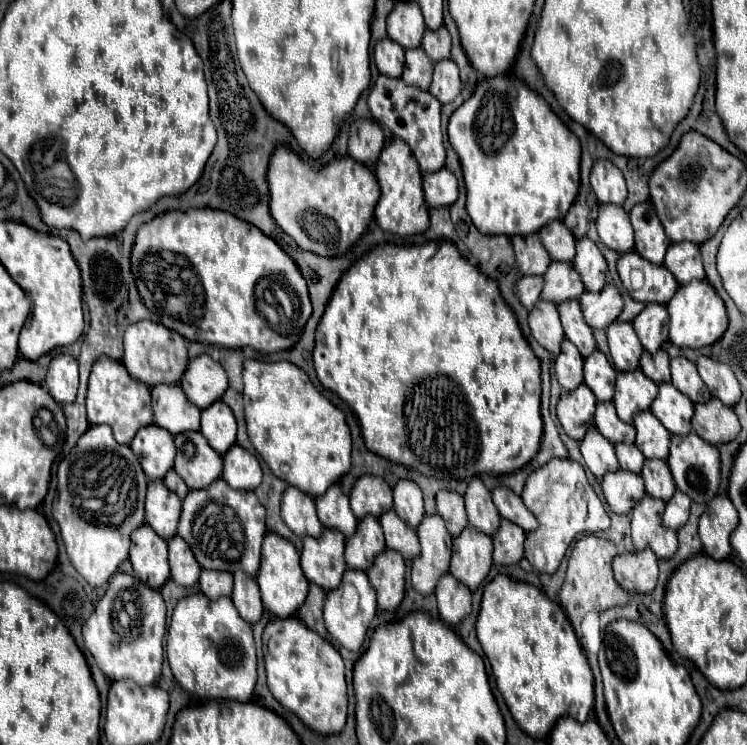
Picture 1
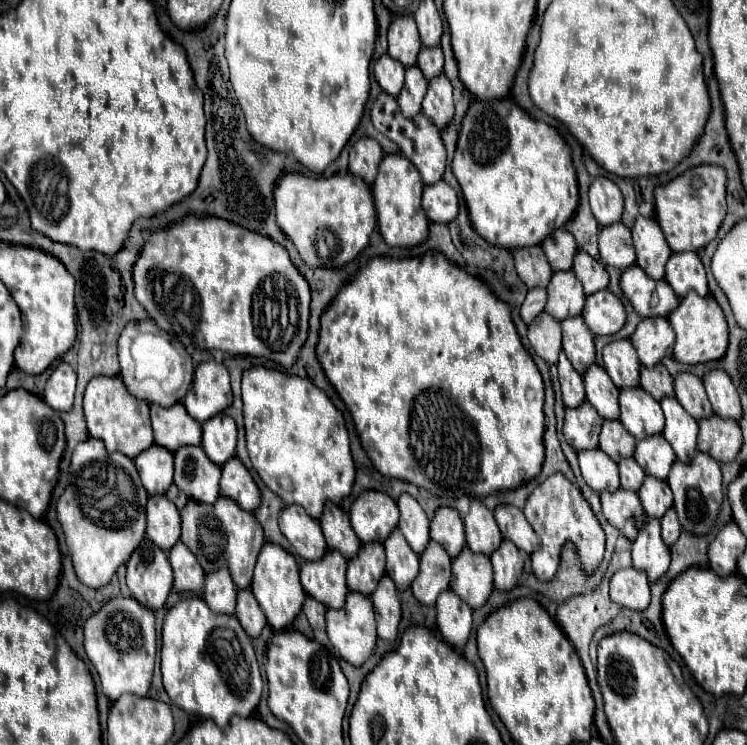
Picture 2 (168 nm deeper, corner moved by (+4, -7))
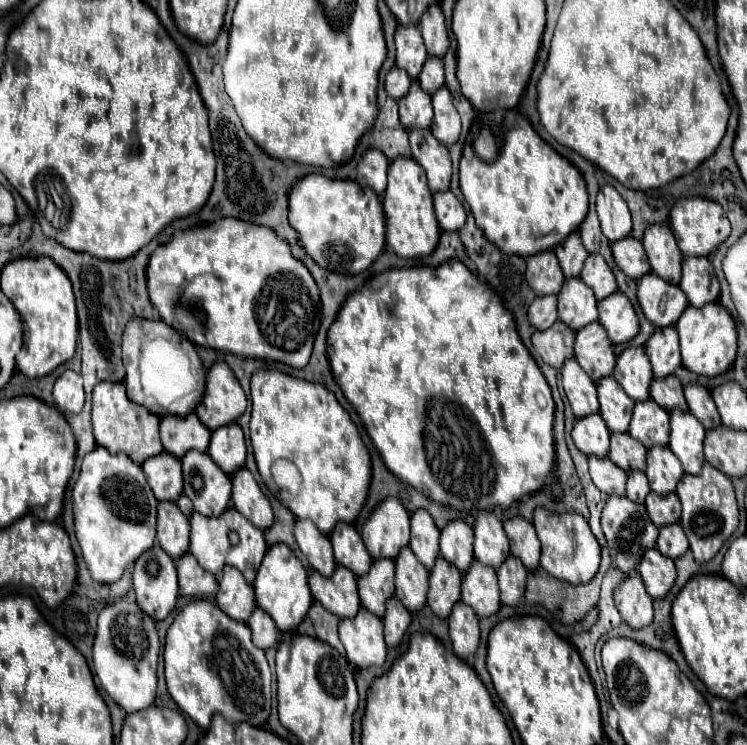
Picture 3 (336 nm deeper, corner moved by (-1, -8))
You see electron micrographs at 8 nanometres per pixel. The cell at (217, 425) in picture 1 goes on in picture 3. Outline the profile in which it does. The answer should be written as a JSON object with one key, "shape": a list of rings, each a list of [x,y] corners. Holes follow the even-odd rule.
{"shape":[[[230,423],[226,427],[216,429],[212,433],[208,453],[210,457],[214,457],[214,463],[226,475],[232,475],[238,469],[242,469],[246,463],[246,443],[240,425]]]}

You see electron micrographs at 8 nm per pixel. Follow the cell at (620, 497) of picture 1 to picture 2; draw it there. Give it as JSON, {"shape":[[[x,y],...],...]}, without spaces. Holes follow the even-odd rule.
{"shape":[[[619,488],[617,492],[603,490],[601,508],[603,508],[603,516],[615,528],[619,528],[619,532],[625,538],[629,538],[629,540],[637,538],[637,532],[645,522],[645,510],[639,502],[637,492],[629,492],[623,488]]]}

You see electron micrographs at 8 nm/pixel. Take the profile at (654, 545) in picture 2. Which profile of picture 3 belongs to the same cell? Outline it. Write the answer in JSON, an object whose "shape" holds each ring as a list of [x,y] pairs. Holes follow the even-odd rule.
{"shape":[[[658,549],[646,551],[640,567],[640,577],[652,599],[662,599],[672,589],[676,579],[676,567],[670,557],[664,557]]]}

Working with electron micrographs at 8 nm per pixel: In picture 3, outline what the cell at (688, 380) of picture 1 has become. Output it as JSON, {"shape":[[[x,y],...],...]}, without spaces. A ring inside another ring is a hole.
{"shape":[[[686,385],[684,395],[688,401],[688,411],[704,425],[704,429],[714,429],[722,425],[714,399],[708,389],[704,389],[702,385]]]}

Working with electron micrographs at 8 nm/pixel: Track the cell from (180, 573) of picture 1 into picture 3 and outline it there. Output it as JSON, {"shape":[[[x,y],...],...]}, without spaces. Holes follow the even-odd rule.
{"shape":[[[186,553],[178,559],[178,583],[180,583],[180,593],[186,597],[214,597],[218,591],[218,581],[216,577],[202,569],[194,555]]]}

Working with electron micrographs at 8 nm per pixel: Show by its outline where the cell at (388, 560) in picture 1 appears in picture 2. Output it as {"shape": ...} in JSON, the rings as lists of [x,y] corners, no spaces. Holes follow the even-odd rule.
{"shape":[[[387,574],[379,580],[377,590],[371,596],[371,602],[377,614],[377,634],[381,634],[383,640],[395,640],[401,618],[401,604],[397,586]]]}

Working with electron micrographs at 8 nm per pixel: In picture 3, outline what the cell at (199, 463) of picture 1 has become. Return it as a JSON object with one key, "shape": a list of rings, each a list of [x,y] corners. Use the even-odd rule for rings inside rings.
{"shape":[[[188,451],[182,457],[184,493],[192,501],[194,511],[204,517],[220,517],[230,505],[232,481],[210,459],[208,453]]]}

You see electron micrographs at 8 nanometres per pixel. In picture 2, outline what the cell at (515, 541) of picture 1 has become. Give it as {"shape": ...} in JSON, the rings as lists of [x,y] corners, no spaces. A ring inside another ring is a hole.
{"shape":[[[503,540],[501,546],[491,554],[493,582],[499,590],[511,590],[523,572],[523,558],[519,548],[511,540]]]}

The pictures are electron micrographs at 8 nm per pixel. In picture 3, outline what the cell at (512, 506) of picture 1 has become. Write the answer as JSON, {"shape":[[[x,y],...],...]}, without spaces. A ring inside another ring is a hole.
{"shape":[[[512,517],[504,521],[504,531],[510,539],[510,553],[518,557],[528,571],[536,571],[540,559],[540,541],[534,525],[524,517]]]}

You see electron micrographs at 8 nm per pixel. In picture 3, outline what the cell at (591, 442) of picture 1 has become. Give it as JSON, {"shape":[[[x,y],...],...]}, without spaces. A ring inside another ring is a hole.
{"shape":[[[590,457],[590,475],[594,485],[604,495],[624,495],[626,493],[626,471],[616,467],[610,459],[598,459]]]}

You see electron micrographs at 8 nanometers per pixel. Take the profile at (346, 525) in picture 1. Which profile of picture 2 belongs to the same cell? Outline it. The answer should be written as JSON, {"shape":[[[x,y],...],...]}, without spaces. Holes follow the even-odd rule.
{"shape":[[[333,502],[325,504],[319,524],[323,528],[327,546],[331,550],[339,550],[345,558],[353,558],[357,554],[361,542],[357,540],[357,534],[353,532],[353,528],[349,524],[347,512],[343,512],[337,504],[333,504]]]}

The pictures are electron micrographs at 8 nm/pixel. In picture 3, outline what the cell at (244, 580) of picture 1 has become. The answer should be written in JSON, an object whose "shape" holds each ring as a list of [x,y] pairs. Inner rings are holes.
{"shape":[[[260,607],[254,609],[254,613],[250,615],[248,619],[248,627],[252,629],[252,637],[254,637],[254,643],[260,647],[260,649],[270,649],[274,645],[278,645],[278,637],[280,637],[280,631],[278,627],[274,625],[272,617],[262,611]]]}

